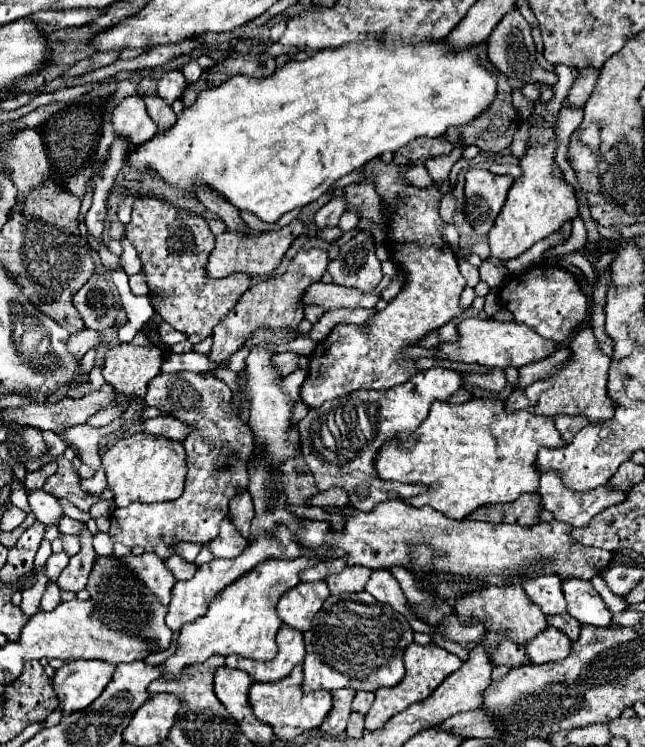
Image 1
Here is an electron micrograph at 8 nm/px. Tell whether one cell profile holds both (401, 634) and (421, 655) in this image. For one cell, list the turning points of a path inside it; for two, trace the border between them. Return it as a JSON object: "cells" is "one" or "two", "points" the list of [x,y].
{"cells":"two","points":[[375,692],[383,687],[394,687],[402,681],[406,673],[404,654],[406,653],[406,648],[413,643]]}

